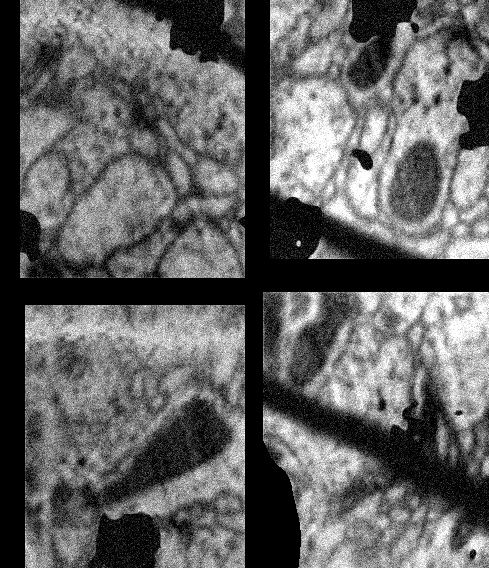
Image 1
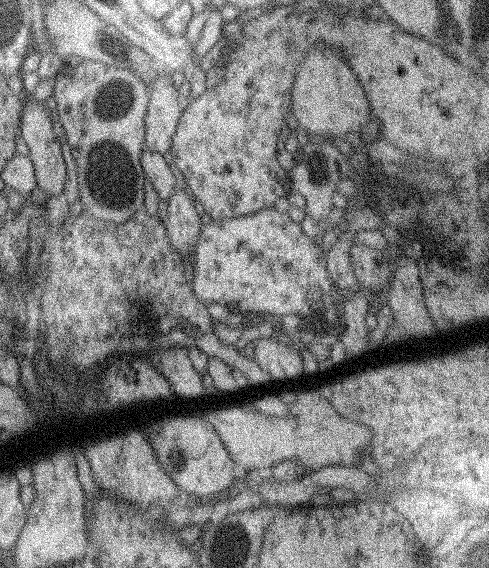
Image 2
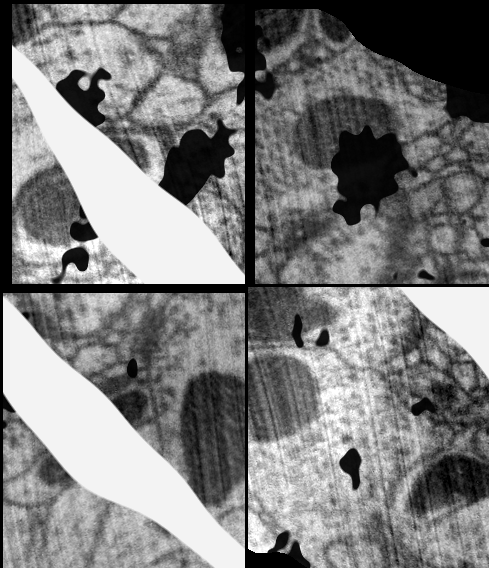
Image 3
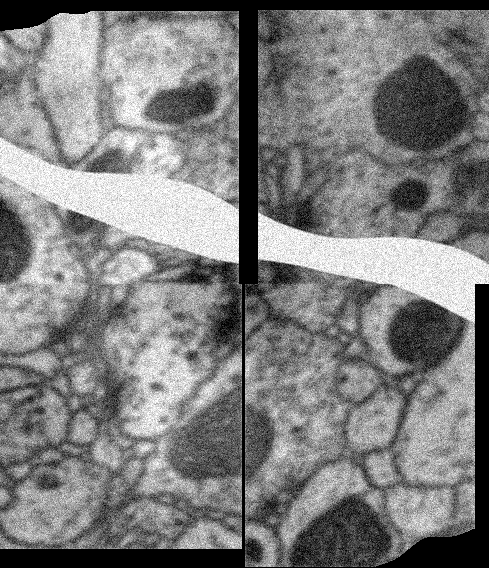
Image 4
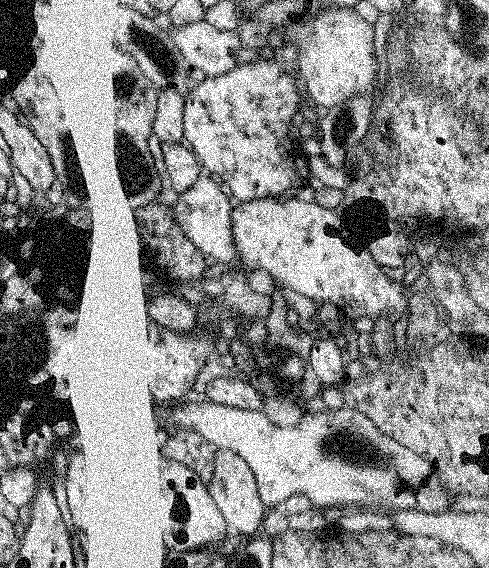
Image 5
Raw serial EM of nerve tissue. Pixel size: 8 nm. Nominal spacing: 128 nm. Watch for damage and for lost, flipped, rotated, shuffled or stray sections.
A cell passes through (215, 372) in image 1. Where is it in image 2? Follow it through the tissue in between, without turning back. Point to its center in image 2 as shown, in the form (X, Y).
(286, 367)

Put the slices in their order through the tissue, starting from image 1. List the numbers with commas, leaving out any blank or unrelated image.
1, 5, 2, 3, 4

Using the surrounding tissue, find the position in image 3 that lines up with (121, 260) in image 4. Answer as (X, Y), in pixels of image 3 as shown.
(105, 364)

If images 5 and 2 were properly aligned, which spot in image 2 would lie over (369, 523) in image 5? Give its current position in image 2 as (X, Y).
(336, 489)

